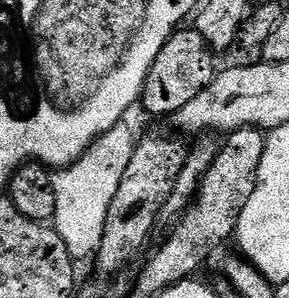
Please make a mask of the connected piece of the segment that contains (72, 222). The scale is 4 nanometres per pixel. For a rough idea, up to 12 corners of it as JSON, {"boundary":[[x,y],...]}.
{"boundary":[[127,121],[50,180],[52,227],[91,259],[137,144]]}

